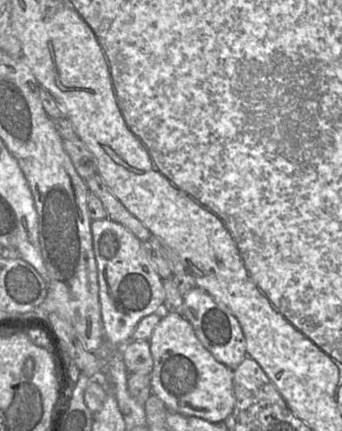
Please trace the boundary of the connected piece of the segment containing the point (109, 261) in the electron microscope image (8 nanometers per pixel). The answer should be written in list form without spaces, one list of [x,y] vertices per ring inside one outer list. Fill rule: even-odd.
[[[109,218],[93,220],[91,232],[104,335],[111,346],[123,347],[131,340],[142,318],[163,309],[163,280],[144,250],[142,241],[123,225]]]

